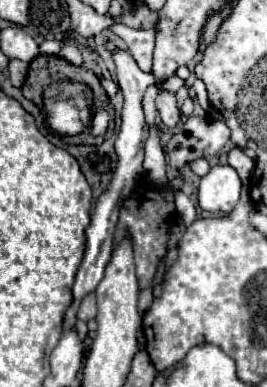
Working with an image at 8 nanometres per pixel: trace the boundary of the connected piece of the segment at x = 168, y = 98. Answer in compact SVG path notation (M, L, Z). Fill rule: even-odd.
M160 91L158 99L156 99L156 107L158 107L158 113L162 117L162 121L168 125L168 127L174 127L180 119L180 109L176 107L176 97L174 93L166 93L166 91Z

